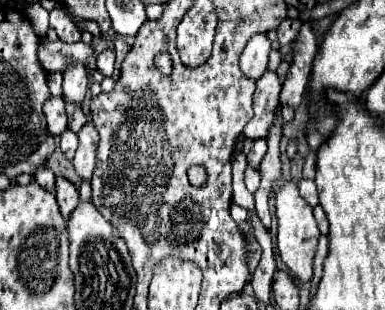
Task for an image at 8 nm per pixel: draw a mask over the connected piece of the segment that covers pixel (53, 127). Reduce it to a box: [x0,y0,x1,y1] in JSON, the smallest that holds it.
[44,97,66,137]

